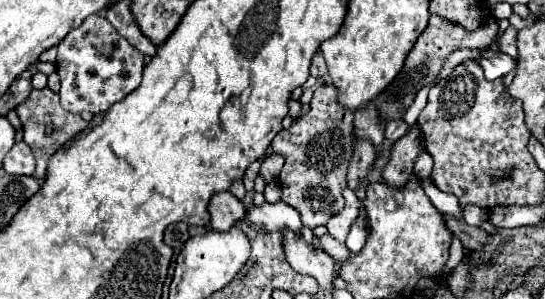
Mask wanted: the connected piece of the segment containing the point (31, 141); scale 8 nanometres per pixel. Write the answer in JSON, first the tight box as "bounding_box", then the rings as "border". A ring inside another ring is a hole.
{"bounding_box":[16,88,88,180],"border":[[[42,88],[42,90],[32,90],[32,94],[28,96],[26,102],[16,106],[16,112],[22,120],[22,128],[24,128],[24,142],[32,148],[34,158],[36,158],[36,172],[34,176],[38,180],[46,178],[46,168],[48,168],[48,160],[50,156],[62,148],[70,138],[74,138],[78,132],[88,128],[88,122],[82,120],[80,114],[72,114],[66,112],[60,106],[60,98],[56,92],[52,92],[50,88]]]}

